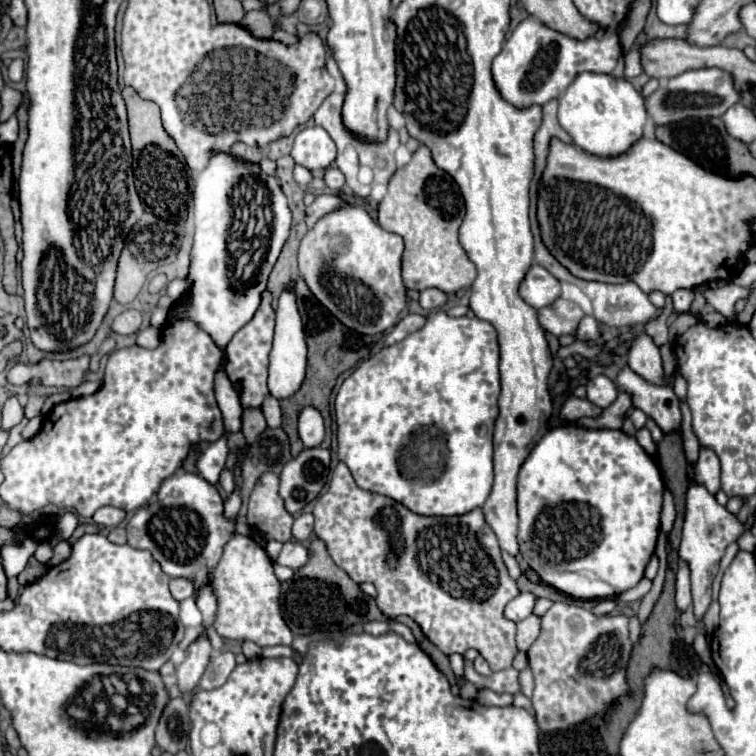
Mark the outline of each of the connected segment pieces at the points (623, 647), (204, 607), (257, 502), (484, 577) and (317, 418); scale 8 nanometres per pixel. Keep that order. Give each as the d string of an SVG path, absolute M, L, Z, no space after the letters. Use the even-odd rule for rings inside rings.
M554 602L542 616L538 640L528 650L536 684L532 704L538 726L544 732L556 732L602 716L628 688L626 666L630 654L628 616L594 616L580 606Z
M206 586L198 598L196 598L196 604L204 616L204 626L212 626L214 622L214 614L216 614L216 600L214 600L214 592L212 592L212 586Z
M264 472L250 494L248 524L268 540L288 542L292 540L292 522L294 518L286 512L278 496L278 476Z
M340 462L332 474L328 492L316 500L312 514L314 532L326 542L332 560L358 584L372 582L376 586L376 604L386 616L410 616L422 628L424 636L444 654L464 654L468 648L476 648L492 670L512 666L518 652L518 648L514 648L516 624L506 620L502 612L504 606L518 596L518 586L506 572L498 540L494 532L490 532L480 508L462 516L420 516L396 500L358 488L348 466Z
M306 406L298 416L298 434L306 448L320 446L324 440L324 418L314 406Z

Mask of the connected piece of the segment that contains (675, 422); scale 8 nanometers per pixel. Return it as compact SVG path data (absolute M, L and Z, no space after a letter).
M628 366L618 372L616 386L620 392L628 392L632 396L634 408L640 408L646 416L654 418L662 432L680 428L680 402L670 386L650 384Z

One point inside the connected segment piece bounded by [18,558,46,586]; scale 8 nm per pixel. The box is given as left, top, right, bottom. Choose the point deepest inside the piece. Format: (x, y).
(34, 571)

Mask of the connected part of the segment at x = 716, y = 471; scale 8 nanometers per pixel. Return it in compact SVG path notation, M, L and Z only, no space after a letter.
M700 448L700 458L694 468L692 482L702 484L710 494L716 494L720 490L720 464L718 456L710 452L708 448Z

